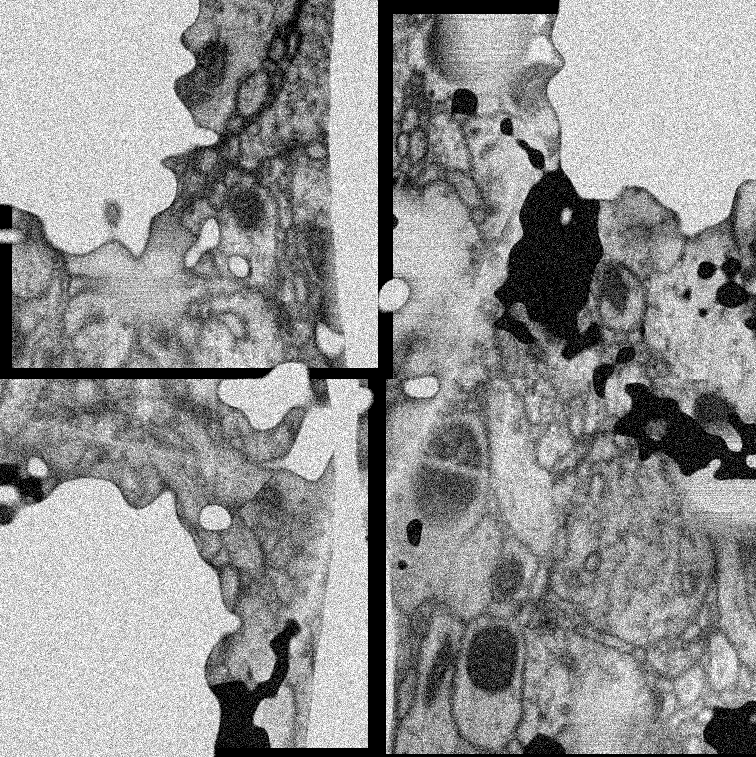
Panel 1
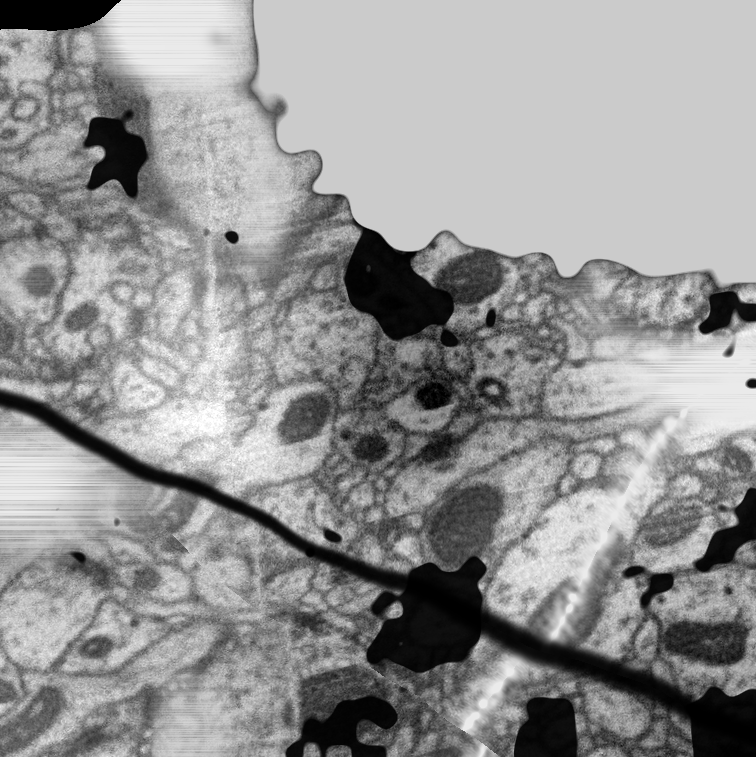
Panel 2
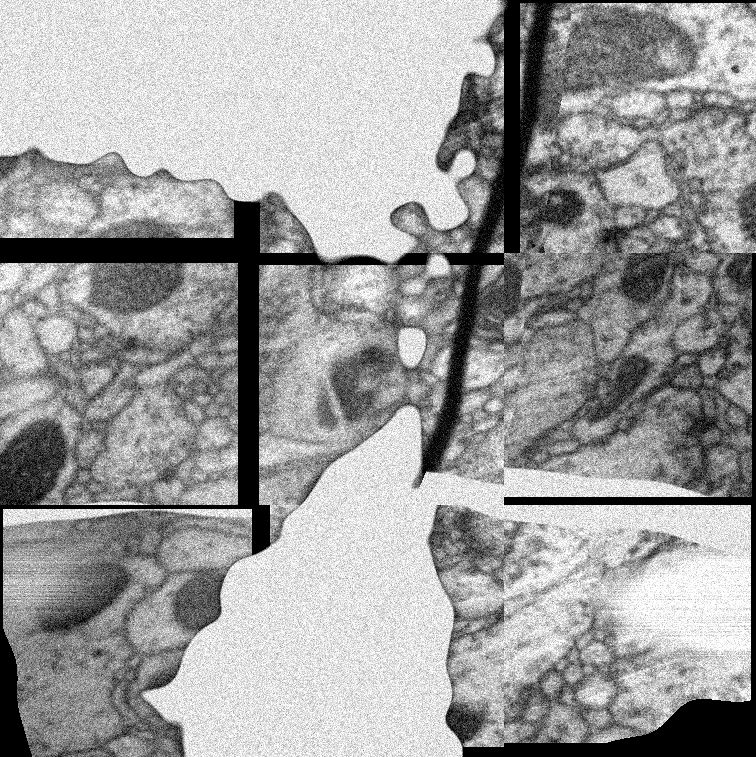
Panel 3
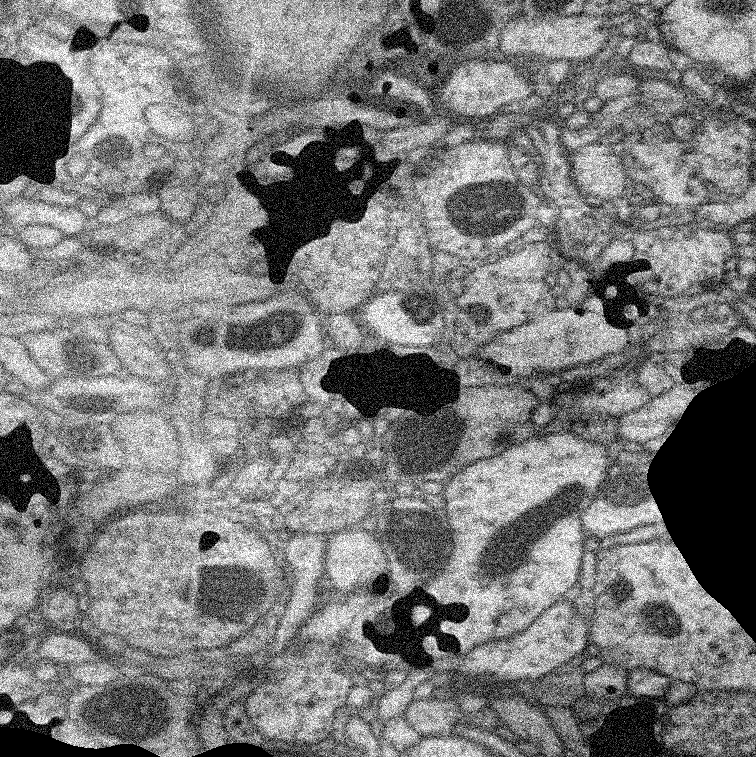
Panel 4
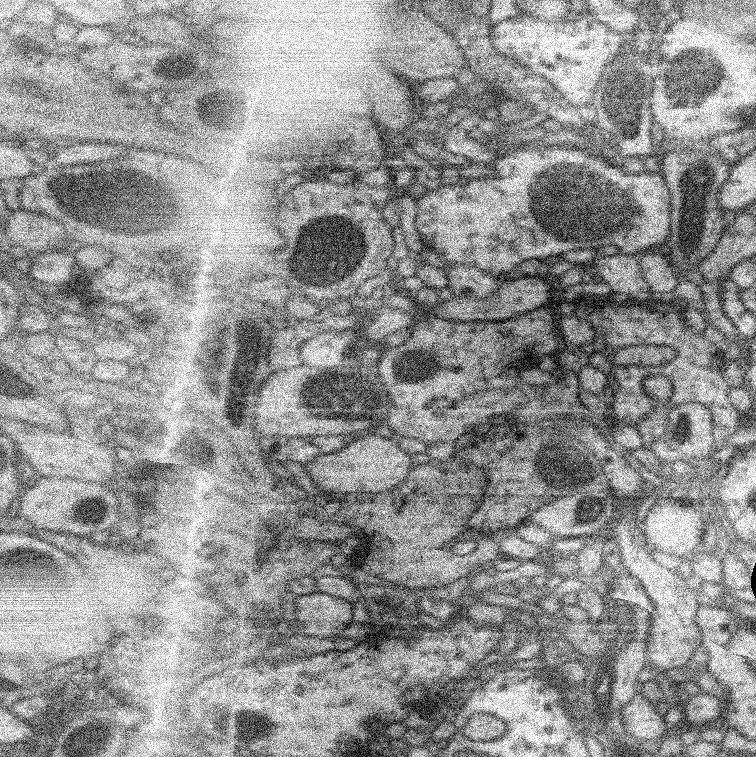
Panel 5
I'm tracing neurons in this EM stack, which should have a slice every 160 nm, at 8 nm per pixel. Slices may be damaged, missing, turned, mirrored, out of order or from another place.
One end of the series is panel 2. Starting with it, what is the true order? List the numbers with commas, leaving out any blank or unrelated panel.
2, 4, 1, 3, 5

